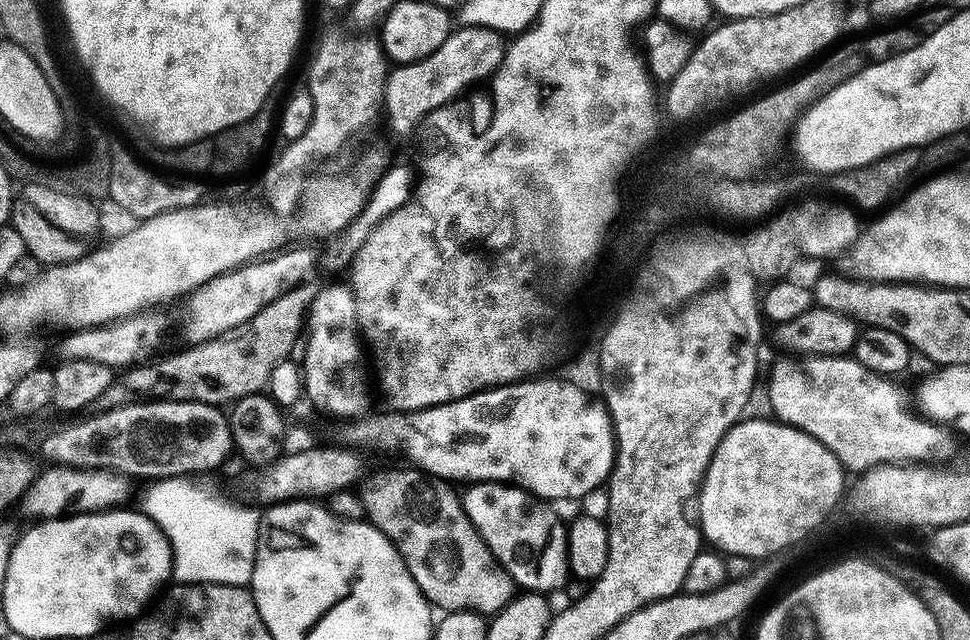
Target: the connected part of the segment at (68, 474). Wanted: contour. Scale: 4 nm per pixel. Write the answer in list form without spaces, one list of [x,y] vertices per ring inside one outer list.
[[[50,466],[39,473],[28,491],[22,497],[24,512],[36,522],[60,518],[69,512],[106,512],[119,509],[128,500],[132,492],[133,481],[123,472],[110,468],[70,468],[67,466]]]

